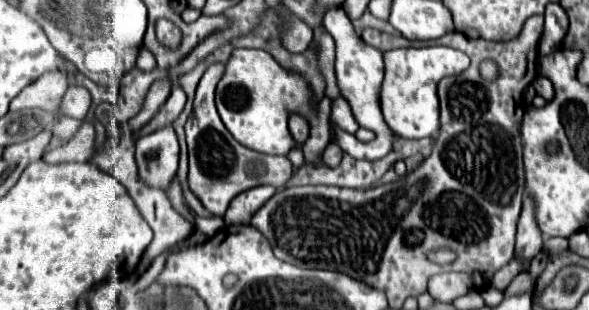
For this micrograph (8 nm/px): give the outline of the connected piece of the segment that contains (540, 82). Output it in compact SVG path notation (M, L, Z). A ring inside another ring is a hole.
M538 76L538 78L534 80L534 88L536 88L536 92L538 92L542 98L546 98L546 100L550 100L550 98L554 96L552 82L550 82L548 78L544 78L544 76Z

